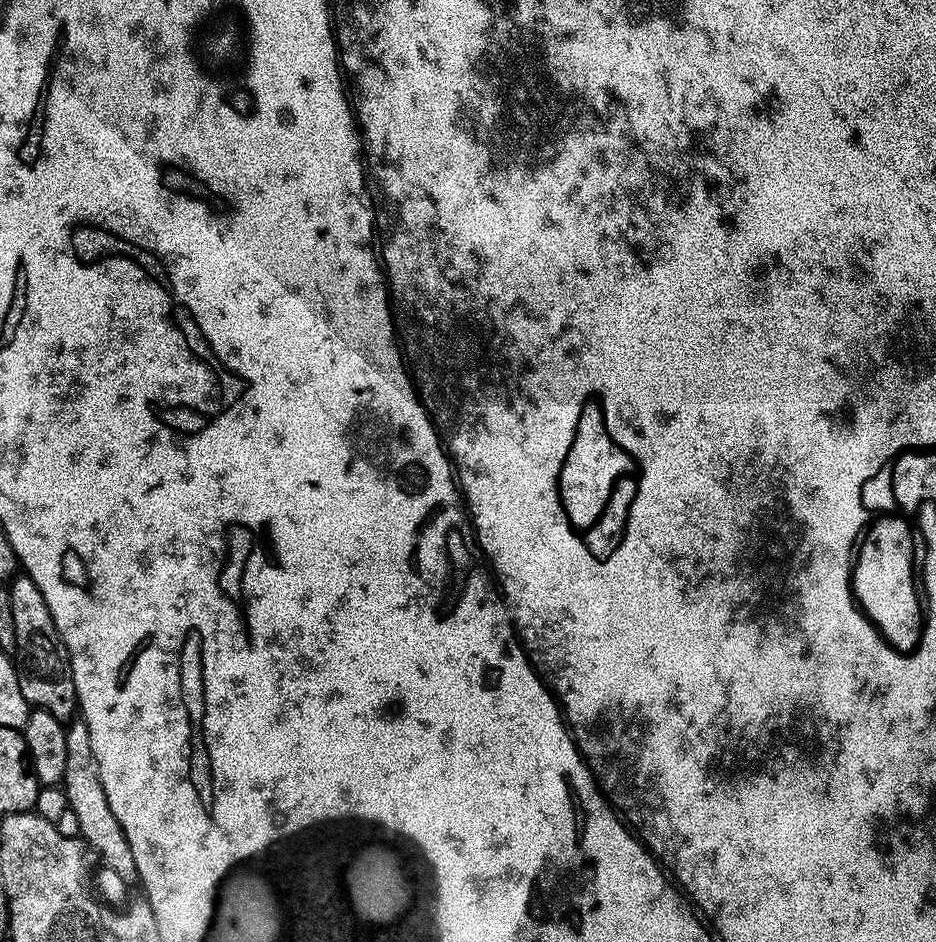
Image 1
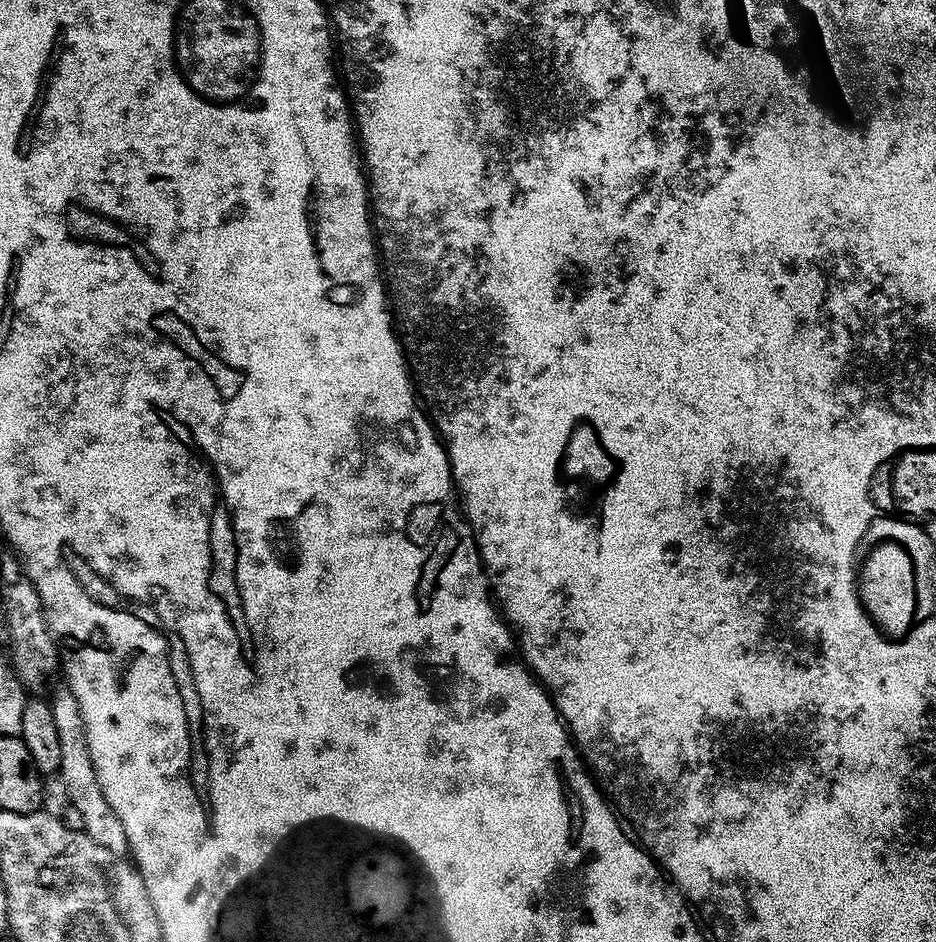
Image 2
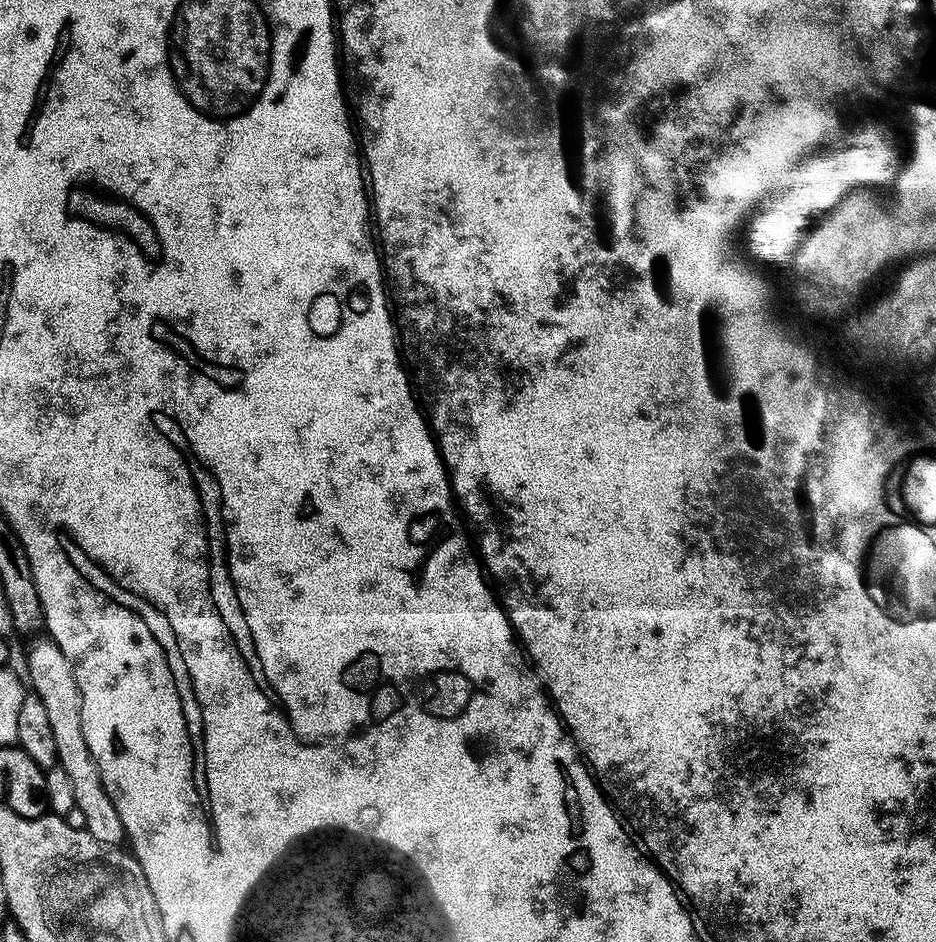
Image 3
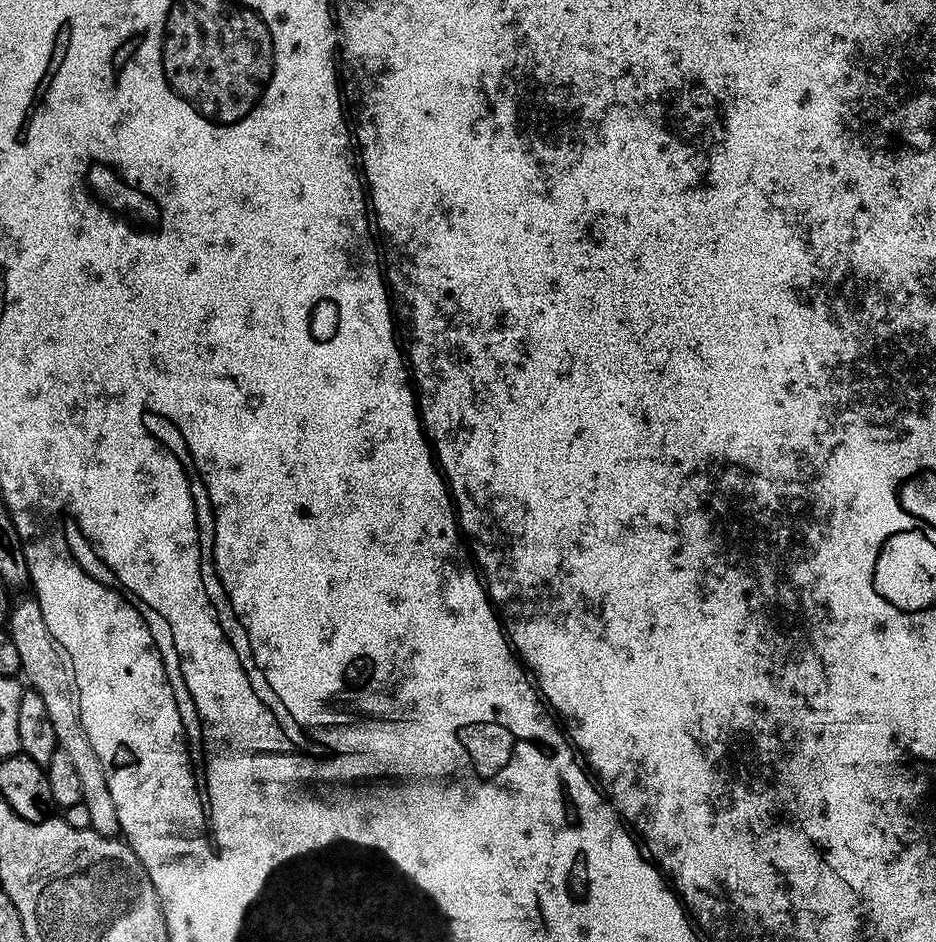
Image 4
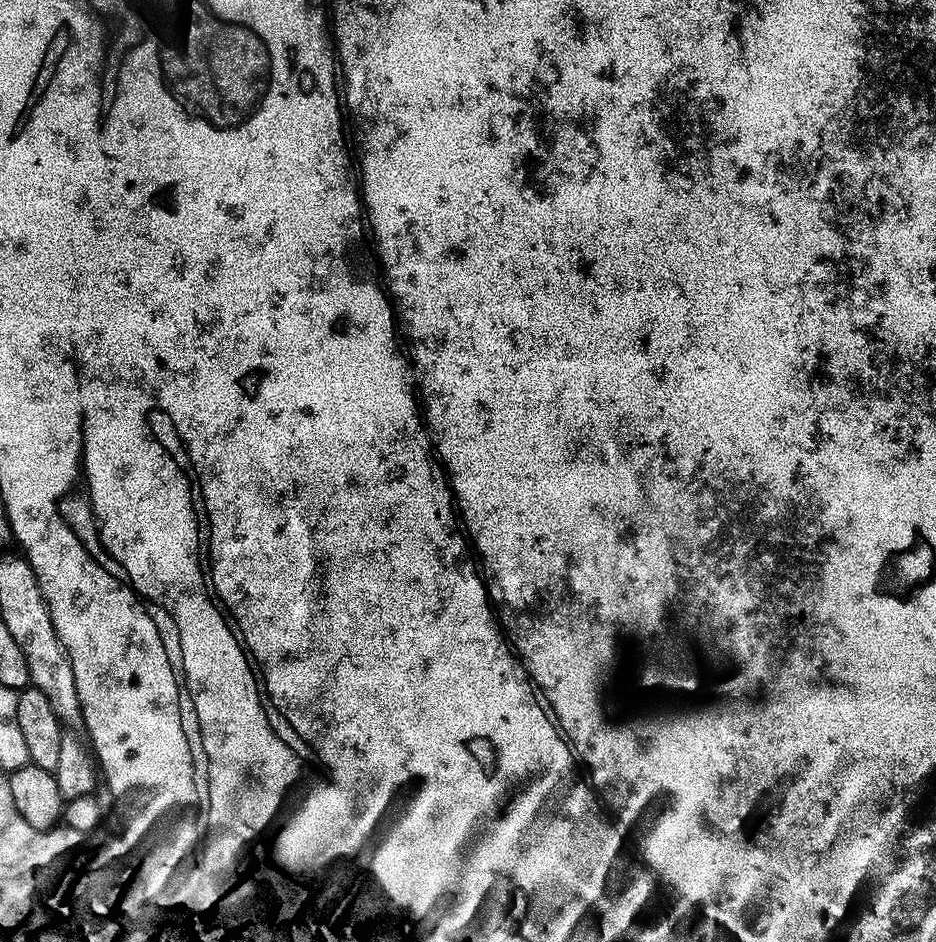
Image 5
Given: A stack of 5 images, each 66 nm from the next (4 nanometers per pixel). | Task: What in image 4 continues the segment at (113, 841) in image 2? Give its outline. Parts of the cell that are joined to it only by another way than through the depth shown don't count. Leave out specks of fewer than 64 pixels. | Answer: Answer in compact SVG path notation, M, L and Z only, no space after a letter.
M34 598L20 600L17 604L15 601L6 621L6 631L18 649L20 672L26 684L28 679L27 687L37 692L46 705L50 722L54 725L57 749L70 754L70 762L82 782L82 803L90 813L90 828L103 836L119 837L118 810L114 807L110 786L106 786L102 762L98 762L98 754L94 754L94 746L90 746L90 738L86 738L86 726L82 726L82 706L78 698L78 682L74 682L74 662L70 653L62 642L54 638L54 634L50 634L50 626L46 626L42 618L40 603Z

